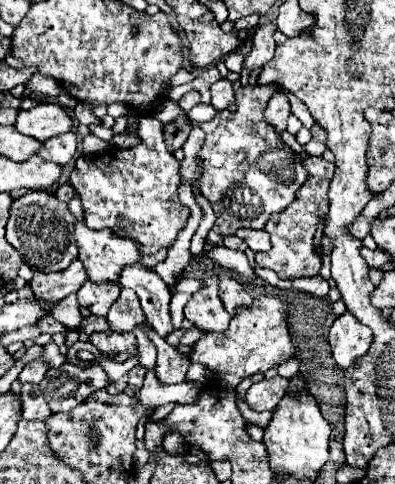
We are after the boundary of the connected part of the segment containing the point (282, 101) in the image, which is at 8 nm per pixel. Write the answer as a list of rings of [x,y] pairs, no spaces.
[[[274,94],[268,100],[268,106],[264,110],[264,118],[268,120],[268,124],[272,124],[276,128],[276,132],[284,132],[286,130],[286,120],[290,114],[290,102],[284,94]]]

